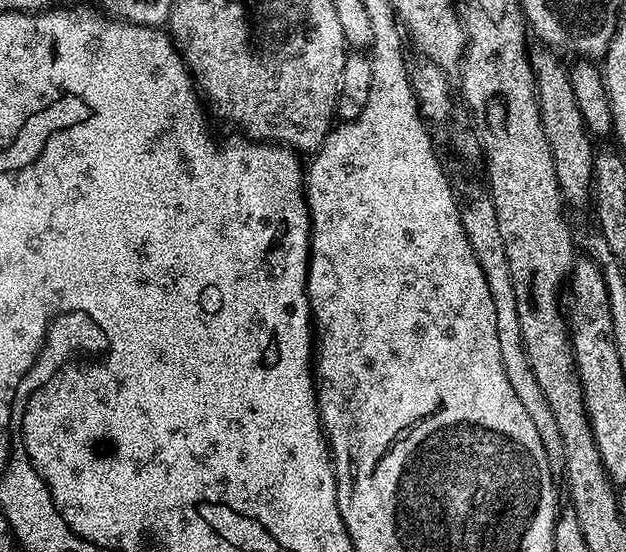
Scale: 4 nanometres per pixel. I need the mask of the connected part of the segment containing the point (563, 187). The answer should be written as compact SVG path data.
M537 47L529 49L530 65L534 71L534 89L538 95L544 138L548 138L548 146L552 150L556 166L558 189L562 191L563 201L567 205L582 204L585 200L587 203L592 196L594 182L595 141L586 128L584 114L580 114L580 106L576 106L576 94L572 90L567 65L565 63L562 65L557 60L559 57L549 47Z

